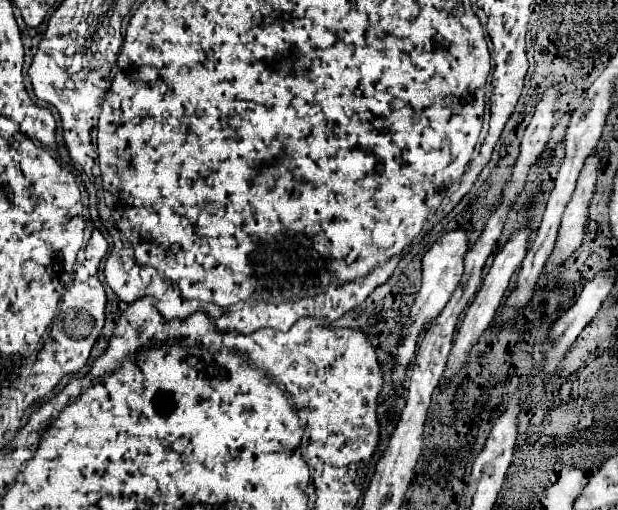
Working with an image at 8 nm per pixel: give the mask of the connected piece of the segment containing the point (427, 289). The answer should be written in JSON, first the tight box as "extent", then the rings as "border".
{"extent":[393,229,469,387],"border":[[[455,229],[455,231],[445,233],[441,239],[437,239],[435,245],[425,253],[425,257],[423,257],[423,285],[421,285],[421,291],[417,295],[417,301],[413,303],[413,307],[409,311],[409,319],[405,321],[403,337],[401,337],[401,343],[399,343],[397,353],[395,353],[397,365],[395,365],[395,371],[393,371],[393,383],[397,387],[405,379],[407,367],[409,367],[411,359],[415,357],[415,343],[417,343],[419,331],[425,327],[425,323],[431,323],[433,319],[437,319],[437,315],[447,305],[449,295],[457,289],[457,283],[461,283],[461,271],[465,267],[463,257],[465,257],[467,249],[469,249],[467,229]]]}

